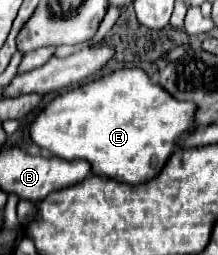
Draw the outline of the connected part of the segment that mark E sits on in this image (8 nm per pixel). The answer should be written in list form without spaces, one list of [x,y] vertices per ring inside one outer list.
[[[122,68],[104,74],[102,78],[90,80],[74,90],[58,94],[30,124],[30,138],[36,146],[48,150],[52,156],[62,160],[86,160],[90,172],[102,178],[112,178],[124,184],[138,184],[150,180],[154,172],[168,160],[176,142],[188,134],[194,126],[194,104],[172,98],[164,88],[152,84],[144,70]]]

